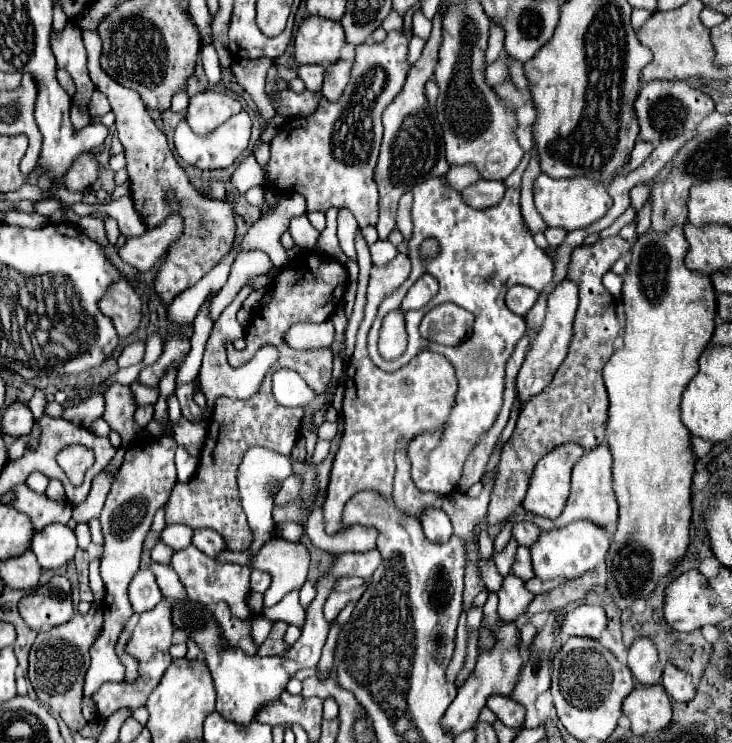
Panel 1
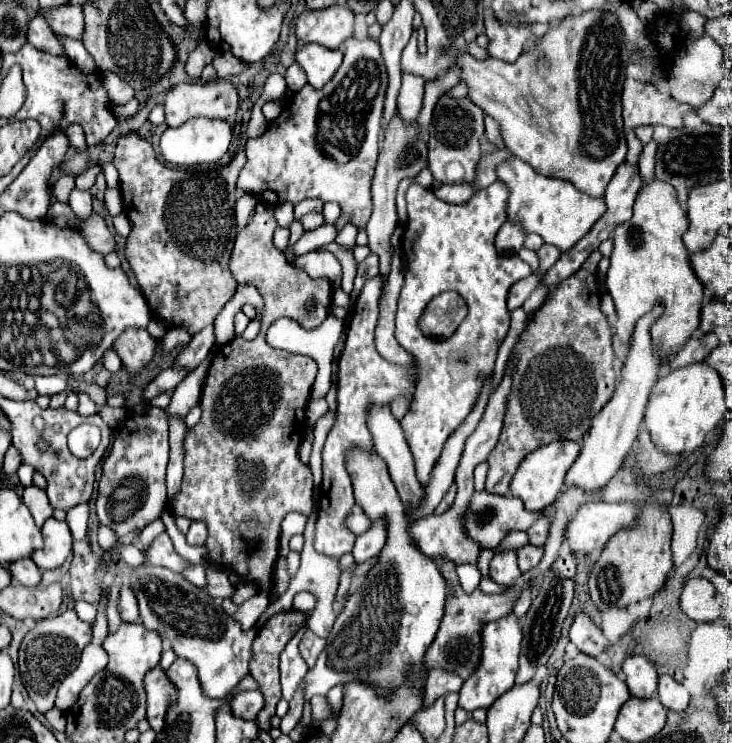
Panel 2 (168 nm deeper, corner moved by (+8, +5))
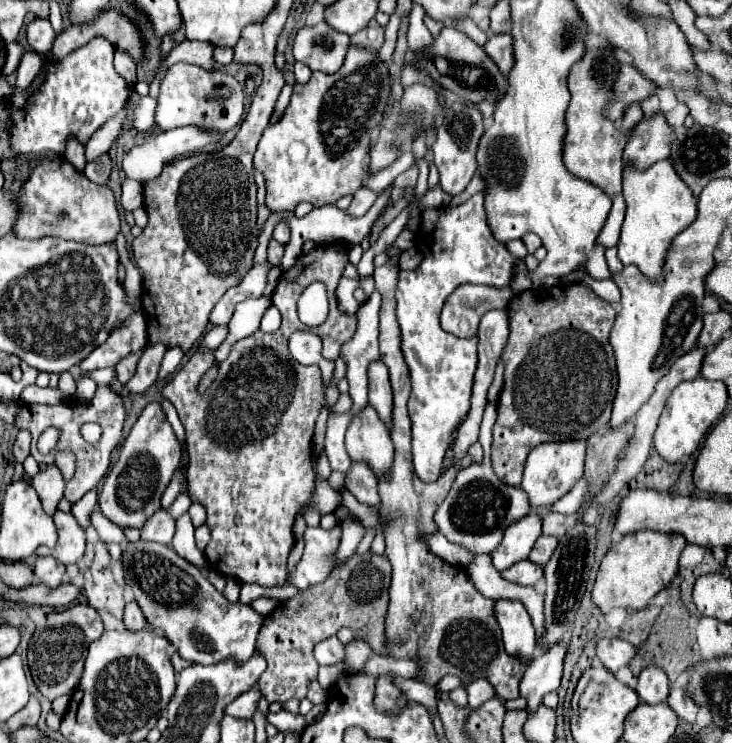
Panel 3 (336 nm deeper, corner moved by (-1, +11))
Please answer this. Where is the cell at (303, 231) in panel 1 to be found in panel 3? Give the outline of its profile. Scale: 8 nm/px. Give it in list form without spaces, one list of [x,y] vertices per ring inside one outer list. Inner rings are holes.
[[[363,186],[353,196],[352,203],[346,210],[346,213],[352,217],[361,217],[374,204],[381,192],[374,192]]]

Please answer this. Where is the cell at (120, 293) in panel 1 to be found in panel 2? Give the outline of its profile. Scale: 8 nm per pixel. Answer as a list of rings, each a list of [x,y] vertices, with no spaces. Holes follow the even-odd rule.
[[[127,327],[115,341],[113,351],[121,357],[129,373],[139,373],[155,355],[155,339],[139,327]]]

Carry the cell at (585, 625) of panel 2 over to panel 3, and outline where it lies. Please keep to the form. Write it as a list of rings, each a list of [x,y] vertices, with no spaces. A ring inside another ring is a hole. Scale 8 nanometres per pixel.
[[[602,639],[598,643],[596,653],[598,653],[598,659],[602,661],[602,665],[610,673],[616,673],[620,667],[626,667],[634,659],[636,647],[622,639]]]

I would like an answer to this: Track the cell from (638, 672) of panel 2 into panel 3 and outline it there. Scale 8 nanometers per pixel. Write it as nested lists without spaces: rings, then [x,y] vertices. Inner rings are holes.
[[[646,667],[640,677],[638,677],[638,685],[636,685],[636,693],[640,697],[642,703],[646,705],[658,705],[664,703],[670,689],[668,689],[668,677],[662,669],[654,667]]]

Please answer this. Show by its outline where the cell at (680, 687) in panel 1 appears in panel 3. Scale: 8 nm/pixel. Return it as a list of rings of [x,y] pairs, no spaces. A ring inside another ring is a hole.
[[[672,689],[668,695],[668,705],[682,721],[686,721],[686,723],[696,721],[698,707],[694,705],[694,701],[690,701],[690,695],[686,689]]]

